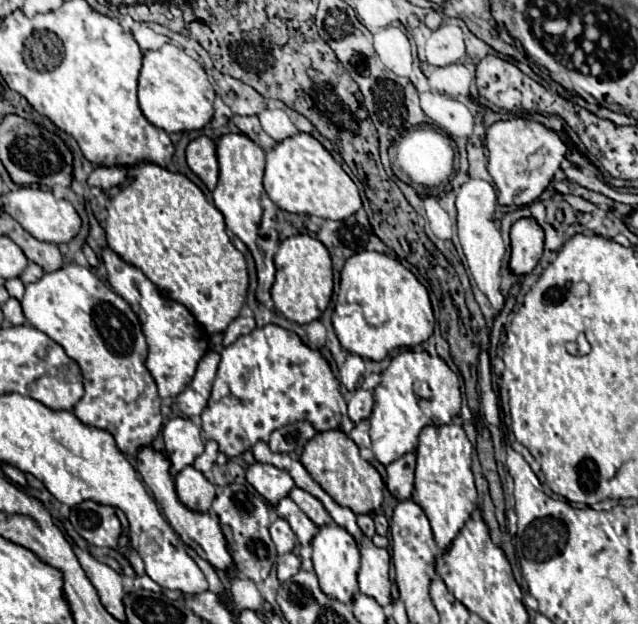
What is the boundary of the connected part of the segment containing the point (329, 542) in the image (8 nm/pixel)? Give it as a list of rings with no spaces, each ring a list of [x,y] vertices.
[[[327,524],[319,528],[319,534],[311,542],[313,546],[313,568],[319,578],[319,588],[343,604],[351,604],[357,596],[357,572],[359,572],[359,550],[351,534],[337,524]]]

